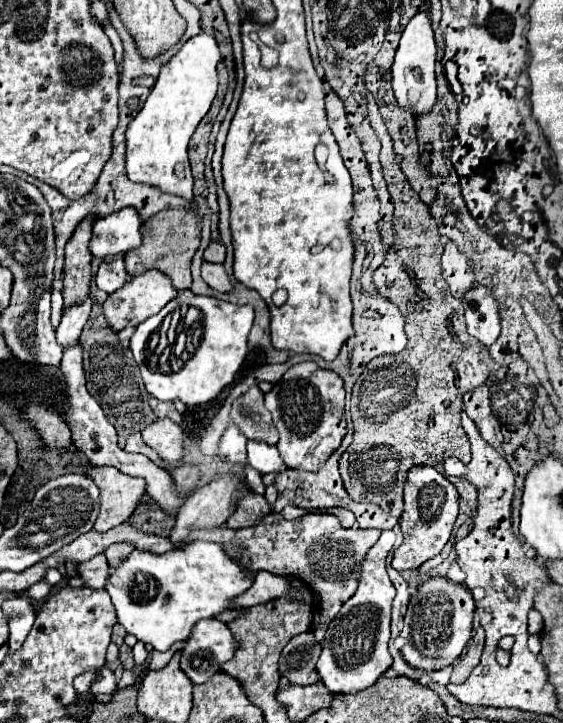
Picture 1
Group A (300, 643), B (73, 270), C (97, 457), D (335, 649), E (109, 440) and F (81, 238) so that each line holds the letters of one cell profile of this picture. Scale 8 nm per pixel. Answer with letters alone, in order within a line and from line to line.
A
B F
C E
D

